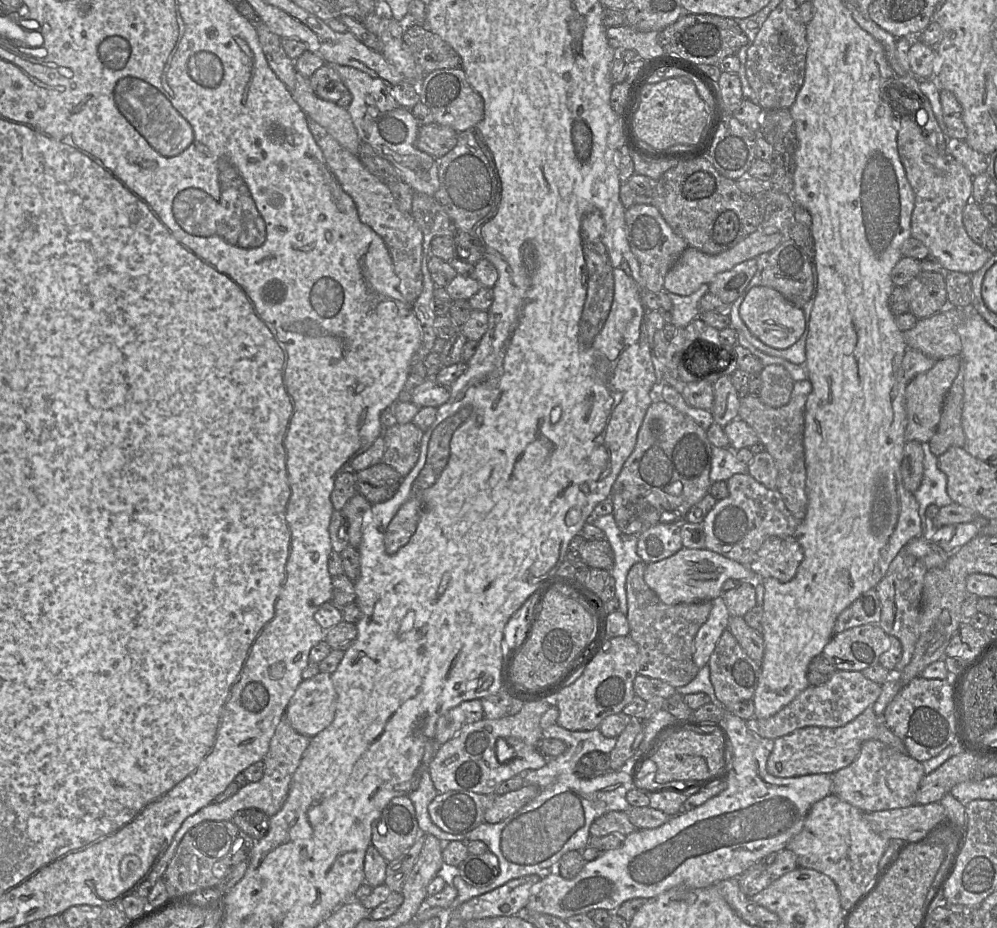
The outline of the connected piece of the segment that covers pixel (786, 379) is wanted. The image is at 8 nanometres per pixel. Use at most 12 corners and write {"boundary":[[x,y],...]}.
{"boundary":[[782,365],[764,367],[760,399],[779,408],[789,402],[794,381]]}

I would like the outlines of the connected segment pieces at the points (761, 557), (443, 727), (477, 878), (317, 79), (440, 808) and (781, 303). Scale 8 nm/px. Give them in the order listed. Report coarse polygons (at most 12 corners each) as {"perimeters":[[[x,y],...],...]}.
{"perimeters":[[[794,536],[768,537],[750,569],[789,582],[804,558]],[[480,699],[464,701],[439,717],[441,745],[464,725],[483,718]],[[489,850],[469,853],[458,875],[470,886],[487,886],[497,877],[498,858]],[[327,63],[309,78],[315,95],[346,108],[352,96]],[[439,793],[428,805],[442,831],[465,834],[485,822],[495,794]],[[752,288],[739,314],[765,345],[803,335],[803,309],[778,291]]]}

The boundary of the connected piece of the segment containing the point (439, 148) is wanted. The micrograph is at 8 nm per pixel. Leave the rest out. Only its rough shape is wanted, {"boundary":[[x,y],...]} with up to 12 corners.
{"boundary":[[436,122],[418,128],[415,147],[438,160],[458,132]]}

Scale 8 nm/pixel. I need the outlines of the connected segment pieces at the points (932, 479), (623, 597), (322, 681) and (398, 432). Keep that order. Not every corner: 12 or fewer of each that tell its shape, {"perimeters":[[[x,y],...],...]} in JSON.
{"perimeters":[[[921,443],[924,474],[913,493],[919,504],[923,535],[926,509],[953,503],[947,476],[929,443]],[[613,514],[591,515],[588,523],[605,533],[614,552],[619,611],[628,612],[626,578],[641,558],[638,535],[624,534]],[[331,674],[301,681],[285,717],[312,738],[332,723]],[[413,422],[385,428],[382,462],[403,478],[419,458]]]}

